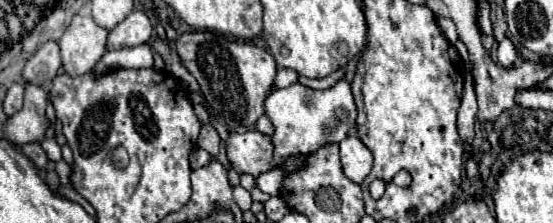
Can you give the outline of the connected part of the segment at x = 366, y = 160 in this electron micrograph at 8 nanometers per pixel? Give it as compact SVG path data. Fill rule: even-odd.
M355 135L343 139L339 143L339 149L341 149L341 165L343 165L343 173L355 181L355 183L361 183L369 171L371 171L371 165L373 165L373 155L371 151L363 145L363 141Z

